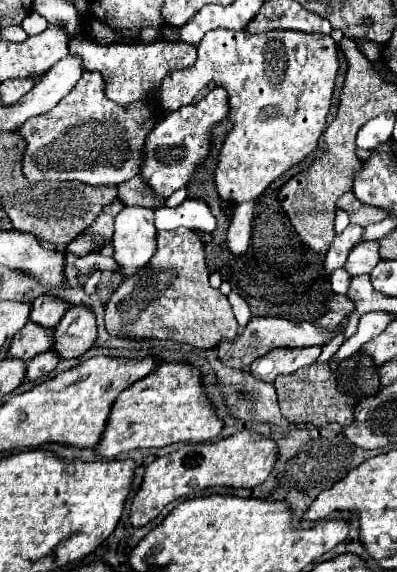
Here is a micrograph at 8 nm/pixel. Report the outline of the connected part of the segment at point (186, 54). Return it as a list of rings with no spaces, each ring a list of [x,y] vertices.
[[[86,36],[76,38],[76,42],[70,44],[70,54],[76,54],[84,58],[86,70],[98,70],[106,78],[106,94],[110,100],[126,106],[132,100],[140,100],[148,96],[150,92],[156,92],[160,88],[162,78],[180,68],[192,66],[196,60],[196,46],[186,42],[152,42],[152,44],[110,44],[100,46],[88,40]]]

